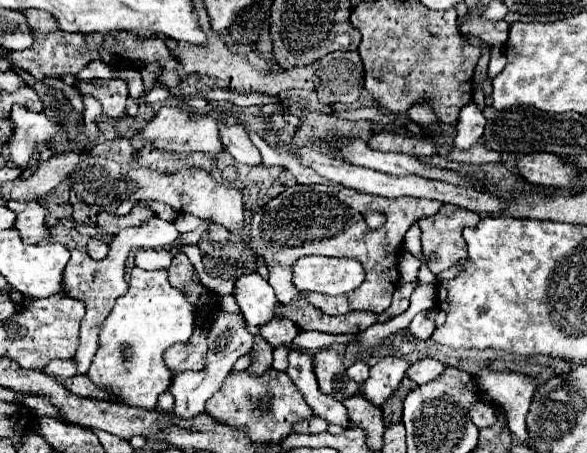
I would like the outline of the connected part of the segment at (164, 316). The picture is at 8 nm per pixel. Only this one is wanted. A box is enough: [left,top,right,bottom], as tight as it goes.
[88,267,194,409]

